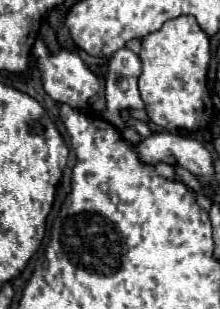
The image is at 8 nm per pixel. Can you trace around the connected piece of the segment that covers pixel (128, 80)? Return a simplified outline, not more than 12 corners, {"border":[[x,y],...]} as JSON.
{"border":[[130,49],[108,61],[104,119],[122,125],[122,109],[144,109],[142,63]]}

